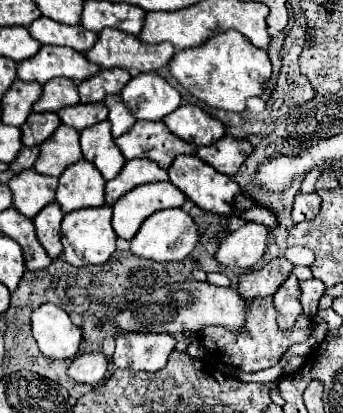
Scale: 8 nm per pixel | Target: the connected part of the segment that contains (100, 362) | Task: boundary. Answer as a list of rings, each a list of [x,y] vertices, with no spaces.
[[[86,352],[72,360],[72,364],[68,368],[68,376],[74,382],[84,382],[84,384],[94,386],[104,380],[106,368],[108,368],[108,360],[106,360],[104,352]]]

